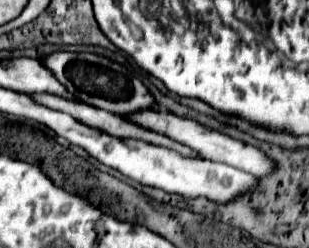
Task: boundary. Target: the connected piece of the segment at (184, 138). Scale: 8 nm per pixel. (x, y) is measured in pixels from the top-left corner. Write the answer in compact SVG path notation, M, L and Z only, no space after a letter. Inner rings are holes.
M137 111L137 115L129 115L125 119L131 121L131 123L137 123L139 127L145 127L149 131L157 131L159 135L165 135L165 137L181 143L181 145L187 145L187 147L191 147L193 151L197 151L205 159L227 163L231 167L243 169L243 171L251 173L253 177L263 177L263 175L269 175L273 171L273 161L269 161L259 149L255 149L251 145L243 145L241 141L231 139L229 135L213 131L213 129L209 129L205 125L199 125L193 119L183 119L183 117L173 115L169 111Z

